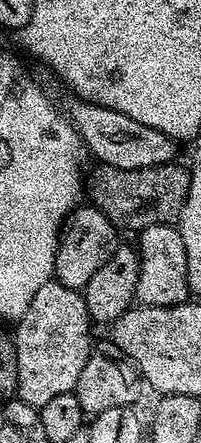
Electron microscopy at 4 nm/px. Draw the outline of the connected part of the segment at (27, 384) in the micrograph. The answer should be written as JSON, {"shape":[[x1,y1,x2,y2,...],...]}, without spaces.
{"shape":[[52,278,36,291,27,310,16,321,17,345,16,399,40,410,47,401,59,394,74,391,79,373,87,366,89,355,95,347,95,339,89,333,91,321,84,295,76,288,63,286]]}

